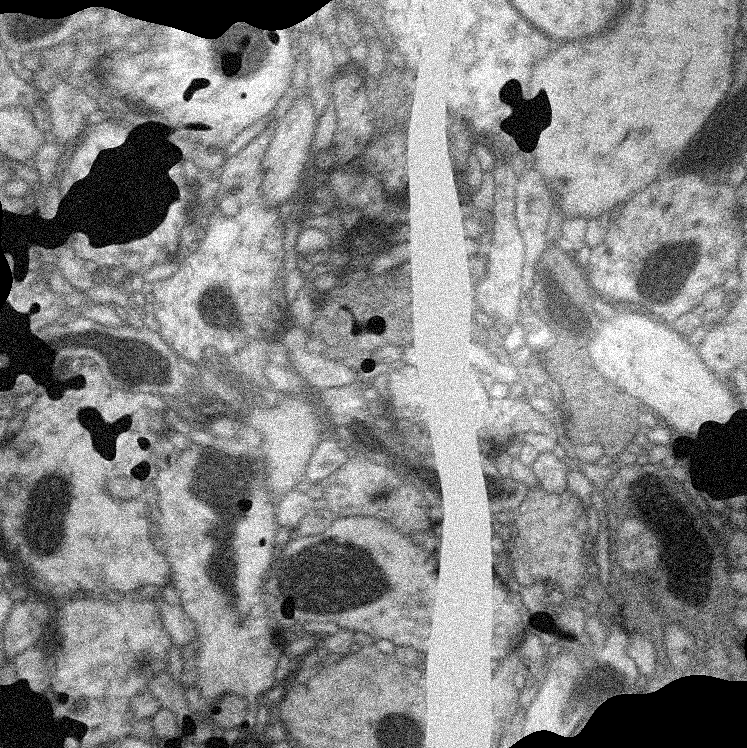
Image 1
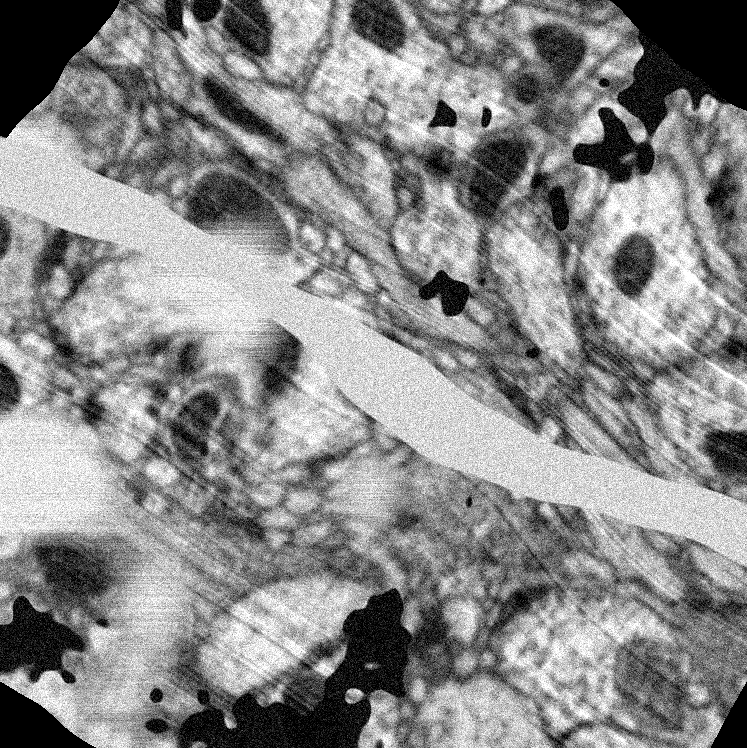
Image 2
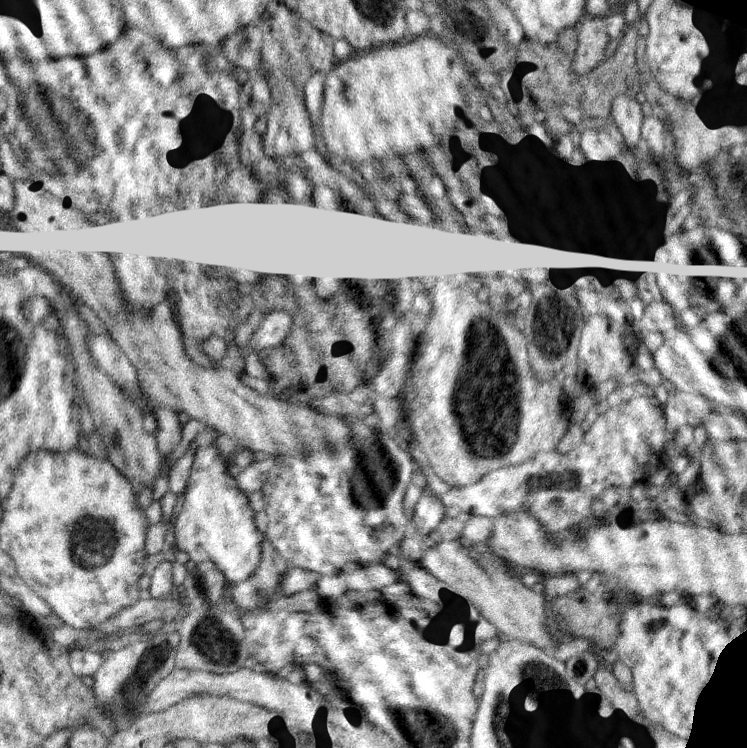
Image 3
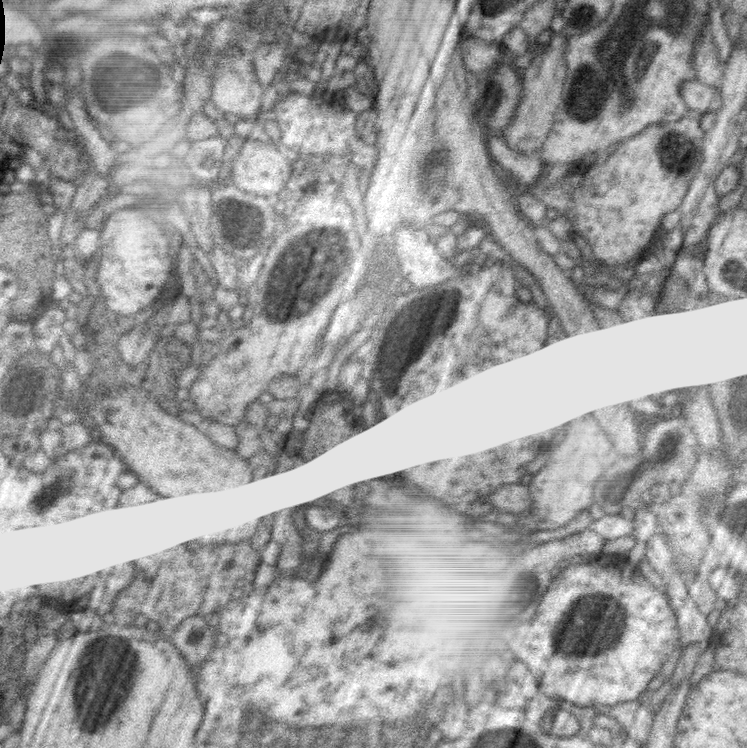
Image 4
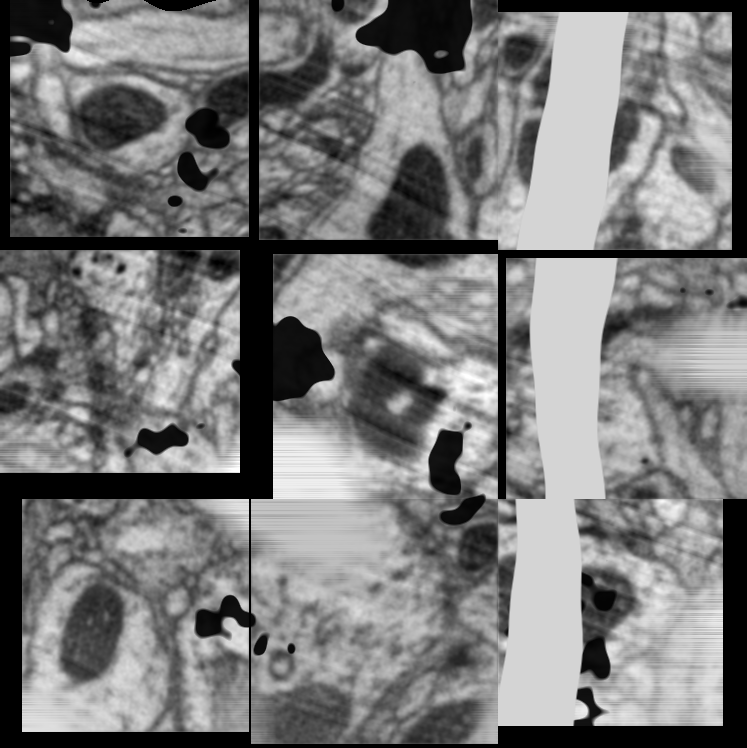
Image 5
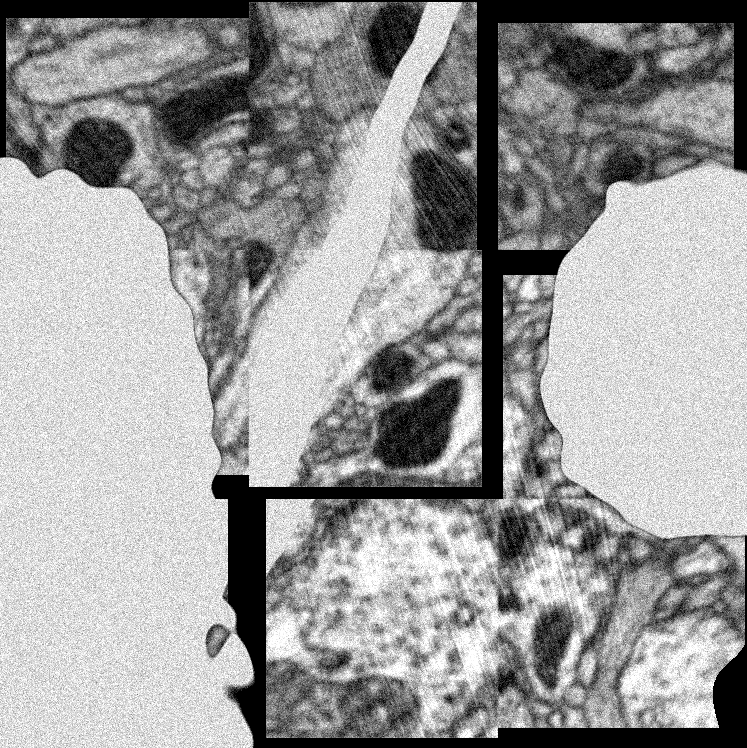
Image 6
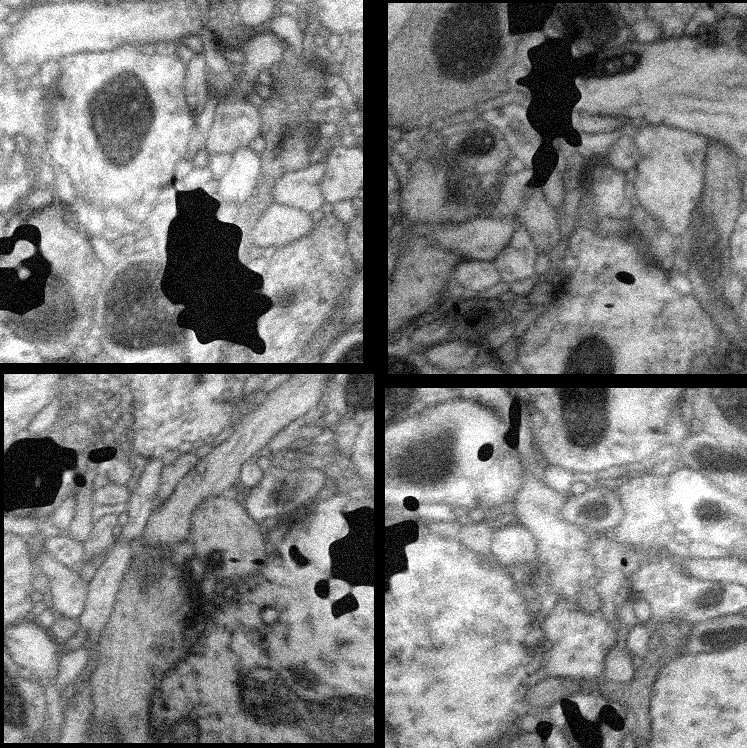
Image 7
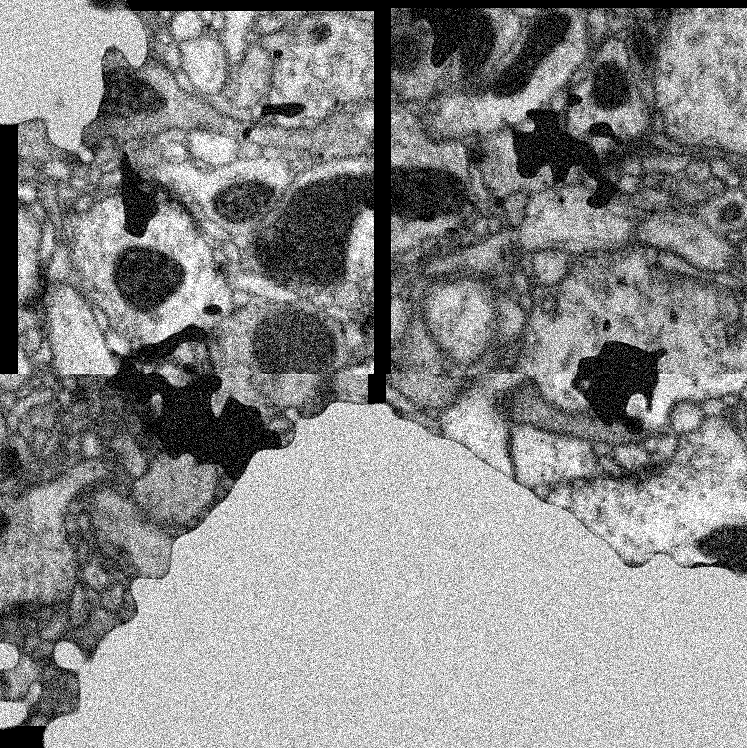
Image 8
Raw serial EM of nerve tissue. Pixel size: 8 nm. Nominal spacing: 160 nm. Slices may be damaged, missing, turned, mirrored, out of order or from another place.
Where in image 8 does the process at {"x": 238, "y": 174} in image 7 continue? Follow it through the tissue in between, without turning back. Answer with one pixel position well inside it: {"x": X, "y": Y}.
{"x": 216, "y": 149}

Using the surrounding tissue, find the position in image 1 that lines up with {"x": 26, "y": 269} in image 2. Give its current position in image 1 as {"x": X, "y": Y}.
{"x": 410, "y": 687}

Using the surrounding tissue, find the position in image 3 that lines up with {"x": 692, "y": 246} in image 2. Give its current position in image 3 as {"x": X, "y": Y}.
{"x": 43, "y": 581}

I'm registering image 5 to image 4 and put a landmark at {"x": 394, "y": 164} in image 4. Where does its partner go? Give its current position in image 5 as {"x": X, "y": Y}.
{"x": 373, "y": 194}

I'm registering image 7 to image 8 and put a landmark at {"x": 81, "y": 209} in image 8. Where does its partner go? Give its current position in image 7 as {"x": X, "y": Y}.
{"x": 175, "y": 53}

